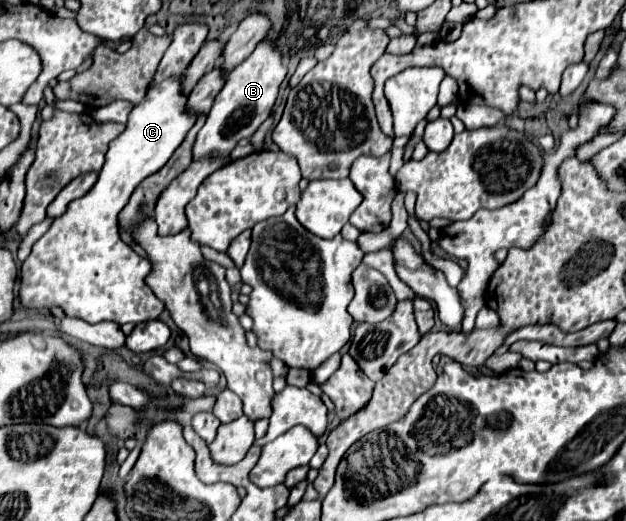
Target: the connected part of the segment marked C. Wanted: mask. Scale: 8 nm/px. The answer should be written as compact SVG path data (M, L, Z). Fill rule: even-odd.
M173 75L163 83L149 87L143 101L131 109L125 131L117 139L113 139L95 187L85 197L73 201L67 213L57 217L51 229L33 245L31 255L23 261L21 267L19 295L25 307L49 309L51 305L59 305L69 317L79 317L87 323L113 321L117 325L125 323L137 325L149 319L157 319L161 315L161 311L165 309L163 301L157 299L155 293L145 283L145 277L151 271L151 263L147 263L145 257L139 257L127 243L121 241L117 233L117 215L127 205L135 187L145 177L157 173L169 161L173 151L183 143L187 131L195 125L195 115L187 111L187 95L183 93L181 81L183 77Z

